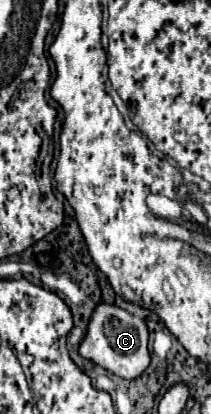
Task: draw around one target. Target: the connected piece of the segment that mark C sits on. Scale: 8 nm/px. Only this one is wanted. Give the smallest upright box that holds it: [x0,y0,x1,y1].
[78,303,150,379]

